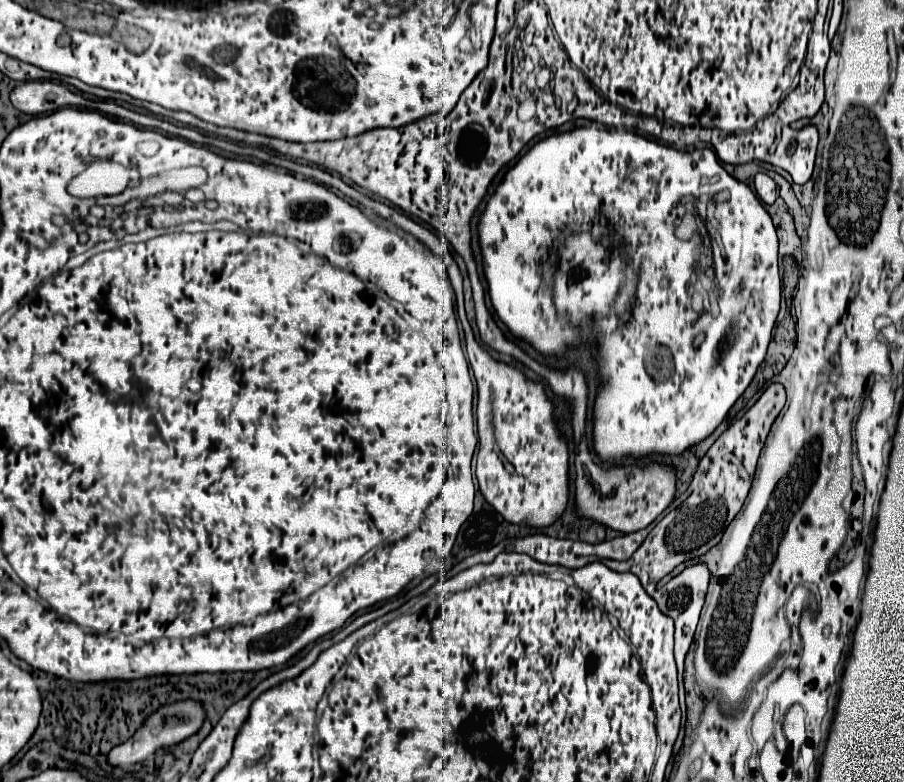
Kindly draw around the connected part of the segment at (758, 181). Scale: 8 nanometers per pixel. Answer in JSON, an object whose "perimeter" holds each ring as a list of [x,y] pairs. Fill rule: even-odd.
{"perimeter":[[[756,174],[754,178],[754,186],[756,186],[756,194],[764,204],[774,204],[774,200],[778,198],[778,186],[776,182],[766,176],[766,174]]]}

